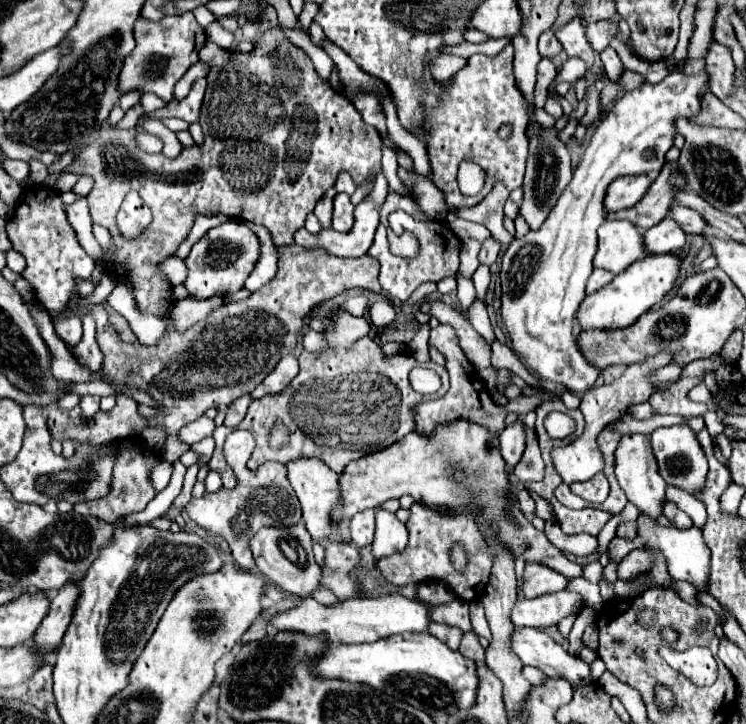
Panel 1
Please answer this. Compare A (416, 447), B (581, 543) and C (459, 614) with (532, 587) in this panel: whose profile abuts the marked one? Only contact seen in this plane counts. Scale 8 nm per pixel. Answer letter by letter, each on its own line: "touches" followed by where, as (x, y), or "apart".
A: touches (550, 567)
B: apart
C: apart

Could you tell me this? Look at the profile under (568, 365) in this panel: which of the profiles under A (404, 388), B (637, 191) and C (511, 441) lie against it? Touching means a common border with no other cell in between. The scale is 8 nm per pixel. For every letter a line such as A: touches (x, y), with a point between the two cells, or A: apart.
A: apart
B: touches (615, 179)
C: apart

